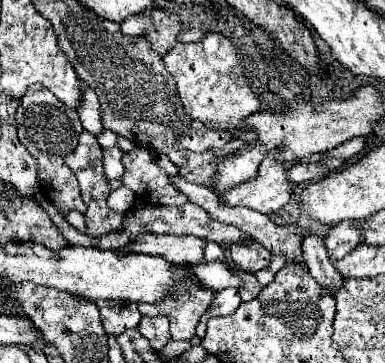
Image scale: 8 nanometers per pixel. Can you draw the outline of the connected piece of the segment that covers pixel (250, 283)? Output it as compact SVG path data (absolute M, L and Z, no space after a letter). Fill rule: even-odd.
M237 267L232 268L232 270L234 270L236 274L237 271L240 271L239 277L241 278L242 282L244 282L244 286L242 286L240 294L242 294L242 298L244 298L244 300L250 300L250 298L254 298L256 294L261 292L263 286L258 282L254 274L243 272Z

